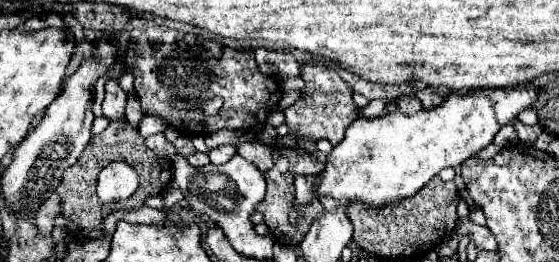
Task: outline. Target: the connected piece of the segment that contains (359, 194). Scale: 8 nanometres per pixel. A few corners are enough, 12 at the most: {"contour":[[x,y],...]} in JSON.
{"contour":[[532,82],[358,118],[318,194],[382,208],[486,148],[538,100]]}

